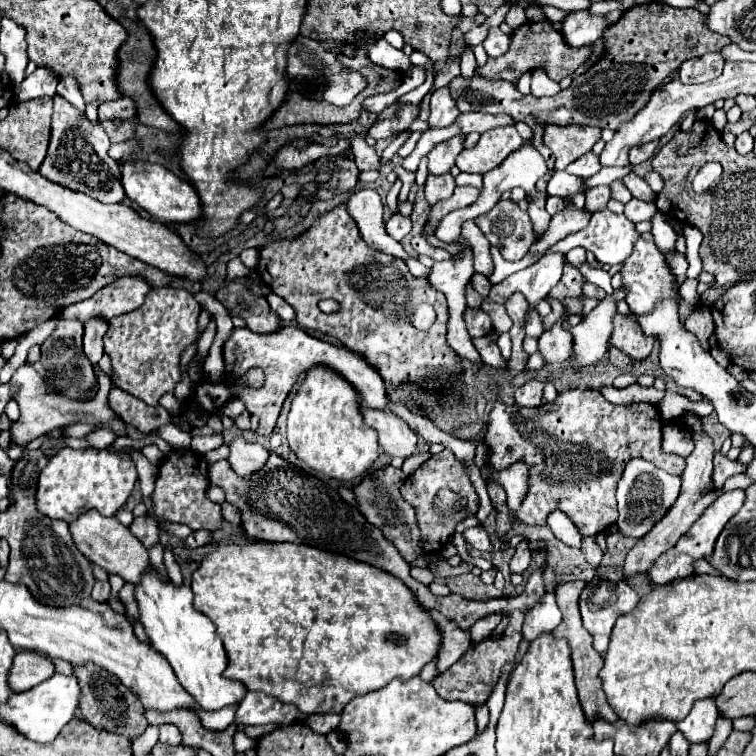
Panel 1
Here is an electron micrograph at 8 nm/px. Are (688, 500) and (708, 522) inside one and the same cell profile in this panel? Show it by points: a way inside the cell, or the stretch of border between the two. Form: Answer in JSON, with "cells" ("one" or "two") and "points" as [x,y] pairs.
{"cells":"two","points":[[675,545],[690,530],[690,526],[700,518],[702,512],[712,502],[716,501],[720,494],[733,490]]}

